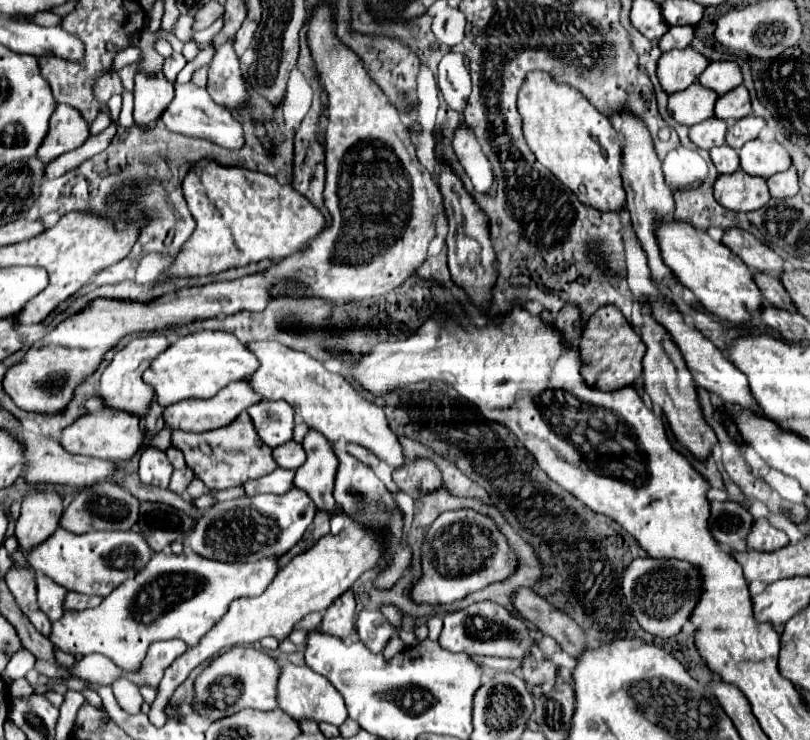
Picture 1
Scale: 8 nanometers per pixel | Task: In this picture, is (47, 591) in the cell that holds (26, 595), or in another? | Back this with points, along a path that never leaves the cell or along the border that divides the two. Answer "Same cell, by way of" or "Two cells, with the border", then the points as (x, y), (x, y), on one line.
Two cells, with the border (36, 576), (35, 579), (37, 582), (38, 606), (40, 607), (40, 610), (42, 610), (42, 612), (45, 612), (45, 615), (53, 623)

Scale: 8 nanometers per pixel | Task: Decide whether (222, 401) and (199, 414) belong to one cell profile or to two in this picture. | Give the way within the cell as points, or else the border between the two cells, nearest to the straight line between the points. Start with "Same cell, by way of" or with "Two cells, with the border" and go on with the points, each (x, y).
Same cell, by way of (210, 409)

